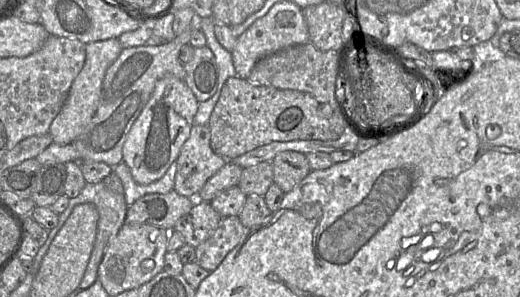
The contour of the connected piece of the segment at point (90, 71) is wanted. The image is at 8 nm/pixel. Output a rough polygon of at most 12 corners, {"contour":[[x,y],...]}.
{"contour":[[118,38],[86,44],[84,66],[50,125],[53,142],[73,143],[100,102]]}

